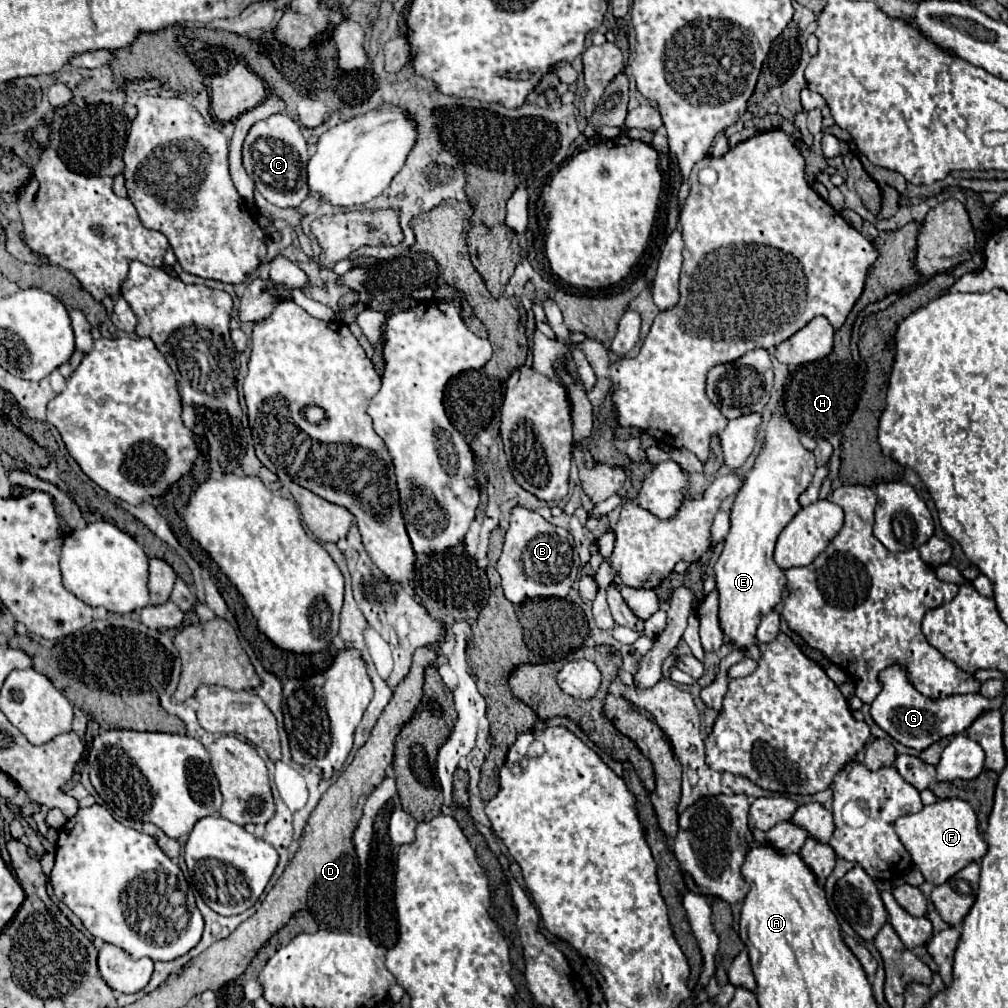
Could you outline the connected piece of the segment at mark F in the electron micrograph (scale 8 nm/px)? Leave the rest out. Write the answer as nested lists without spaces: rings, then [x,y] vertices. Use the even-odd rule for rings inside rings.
[[[942,799],[934,805],[926,805],[920,813],[900,817],[894,823],[896,835],[904,843],[906,851],[912,855],[914,865],[922,871],[924,879],[932,885],[946,883],[952,875],[956,875],[966,865],[980,861],[988,843],[978,831],[978,821],[974,809],[962,799]]]

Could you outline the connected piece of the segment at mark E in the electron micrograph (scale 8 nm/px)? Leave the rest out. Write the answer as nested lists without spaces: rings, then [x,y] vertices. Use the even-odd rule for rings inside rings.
[[[774,411],[764,433],[764,445],[754,461],[754,467],[748,471],[736,499],[730,511],[730,531],[724,541],[724,549],[714,565],[716,573],[716,583],[718,583],[718,593],[720,593],[720,625],[726,637],[738,647],[748,647],[756,639],[756,629],[760,625],[762,615],[772,611],[780,599],[782,591],[786,585],[786,575],[784,569],[780,569],[774,559],[774,545],[782,529],[794,519],[794,515],[802,509],[798,497],[810,487],[812,477],[816,473],[816,459],[814,453],[802,447],[800,443],[800,431],[794,427],[794,423],[786,417],[784,411]]]

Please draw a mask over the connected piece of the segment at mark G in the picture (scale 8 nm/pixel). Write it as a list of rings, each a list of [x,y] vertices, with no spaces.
[[[898,665],[884,669],[880,673],[880,681],[882,681],[882,691],[874,699],[872,709],[870,709],[872,719],[892,739],[896,739],[898,743],[912,747],[916,751],[924,751],[932,743],[938,743],[944,737],[950,737],[950,735],[956,735],[956,733],[966,733],[968,727],[972,725],[972,719],[976,719],[976,715],[982,715],[984,711],[1000,709],[1004,705],[1004,693],[1000,693],[994,699],[988,699],[980,693],[954,695],[954,697],[946,697],[946,699],[940,699],[940,701],[928,699],[908,683],[906,671],[900,669]]]

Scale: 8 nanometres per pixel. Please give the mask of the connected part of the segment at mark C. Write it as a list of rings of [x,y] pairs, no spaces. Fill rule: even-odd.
[[[276,113],[264,121],[258,121],[244,141],[244,169],[256,183],[262,197],[282,209],[298,207],[308,197],[308,173],[306,165],[310,159],[308,143],[300,131],[300,125],[284,115]]]

